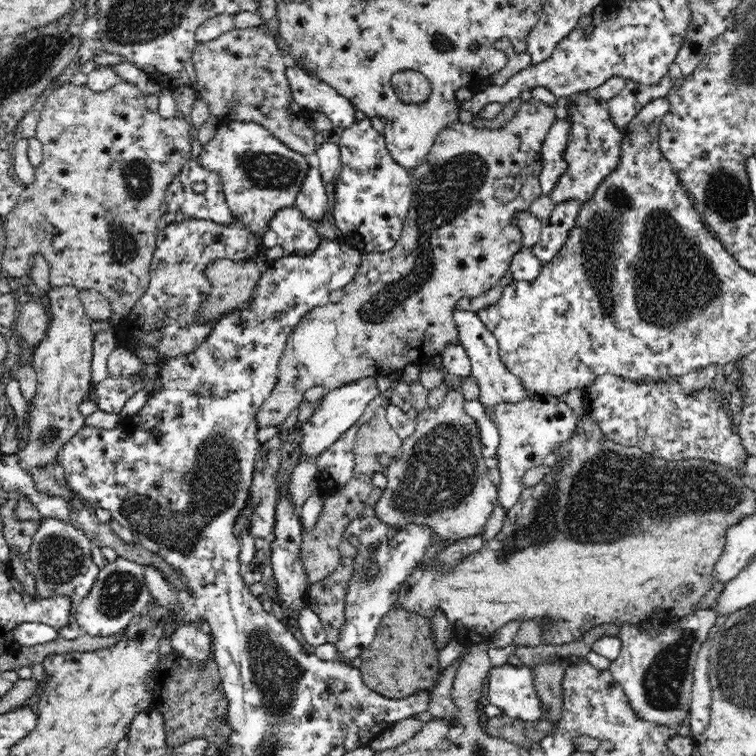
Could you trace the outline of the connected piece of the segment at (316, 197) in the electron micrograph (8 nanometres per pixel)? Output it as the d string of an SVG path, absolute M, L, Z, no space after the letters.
M316 166L311 167L311 172L304 177L302 184L303 188L296 198L295 207L300 210L306 221L318 227L331 199L330 187L324 183L323 176Z

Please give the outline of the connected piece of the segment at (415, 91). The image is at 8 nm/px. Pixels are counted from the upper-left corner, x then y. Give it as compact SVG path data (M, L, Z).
M405 70L396 73L391 78L391 87L400 100L419 105L431 93L431 82L421 72Z

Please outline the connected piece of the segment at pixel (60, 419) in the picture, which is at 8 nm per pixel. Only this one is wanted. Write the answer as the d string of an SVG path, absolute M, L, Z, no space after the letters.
M58 286L50 289L48 298L54 322L33 353L37 391L30 402L30 422L26 422L32 432L28 434L28 444L21 446L16 453L20 468L24 470L52 464L64 444L84 428L85 417L80 414L79 404L87 396L91 384L92 320L83 308L80 290L75 286Z

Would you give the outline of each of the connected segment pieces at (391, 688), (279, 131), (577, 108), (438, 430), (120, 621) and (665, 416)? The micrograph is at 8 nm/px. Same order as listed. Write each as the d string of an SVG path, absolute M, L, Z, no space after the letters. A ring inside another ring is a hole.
M396 602L383 616L374 641L361 657L361 678L368 688L389 699L406 698L416 692L431 693L441 674L439 652L436 649L431 619L410 612Z
M234 27L214 40L197 42L191 57L196 71L194 86L196 98L204 99L209 105L210 114L217 116L221 123L257 122L267 128L280 142L287 143L292 150L299 151L302 155L316 152L317 132L310 124L311 112L295 101L285 73L288 61L284 58L277 41L269 36L265 28L240 29Z
M574 93L569 97L568 107L561 111L564 117L571 122L570 140L564 149L564 161L568 163L566 172L558 178L558 184L554 186L554 190L550 192L550 199L556 204L560 202L576 201L579 204L588 202L596 190L601 186L604 180L607 180L615 170L619 169L622 156L623 131L616 128L613 124L611 116L604 105L594 97L588 96L586 93Z
M452 387L437 409L424 410L417 413L416 430L402 442L400 454L396 458L384 455L380 458L387 477L387 485L383 489L379 501L373 506L375 515L381 524L386 524L393 530L408 528L408 526L427 526L433 537L431 541L445 540L449 545L461 538L476 536L484 532L486 520L494 512L497 502L497 486L490 480L489 468L485 465L478 425L464 409L464 395Z
M118 557L99 570L99 576L86 598L75 608L76 620L82 633L106 637L125 630L134 616L142 614L152 595L146 587L144 567L137 562Z
M603 375L592 386L584 388L583 395L586 412L590 414L609 440L625 448L640 449L645 456L666 461L712 461L713 464L728 468L729 472L736 473L736 476L739 476L737 471L740 471L737 468L745 467L744 462L750 456L746 449L747 446L744 446L742 436L730 430L730 416L726 414L726 408L722 406L718 396L706 387L704 387L704 394L700 394L699 390L686 393L676 377L671 377L666 381L648 383Z

